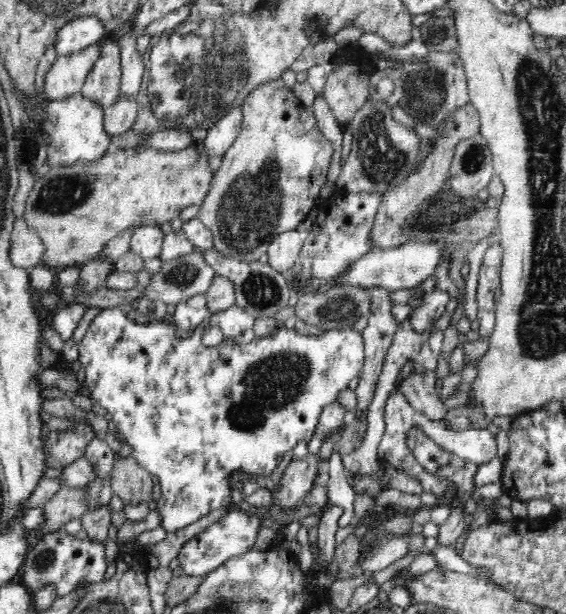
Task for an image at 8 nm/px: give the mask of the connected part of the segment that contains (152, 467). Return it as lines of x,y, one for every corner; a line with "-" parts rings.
120,306
101,308
97,316
91,321
85,336
79,341
79,361
84,369
90,398
93,402
107,409
113,415
113,423
117,431
125,436
127,443
133,449
134,456
144,469
152,475
159,477
161,495
156,502
155,512
159,515
159,526
167,533
180,531
196,521
200,521
210,511
220,507
227,507
232,503
232,479
234,475
246,475
249,481
259,481
262,477
274,475
274,471
284,463
286,455
294,451
298,443
310,443
320,423
322,410
332,401
336,402
340,394
350,387
350,381
362,373
363,363
366,359
365,341
363,333
358,329
322,331
318,335
298,333
298,329
287,329
279,326
270,335
254,338
247,344
236,344
234,340
225,339
220,344
210,347
202,344
201,337
204,329
210,325
210,318
206,318
193,331
192,336
181,339
176,332
175,325
165,324
157,320
145,324
138,324
126,315

